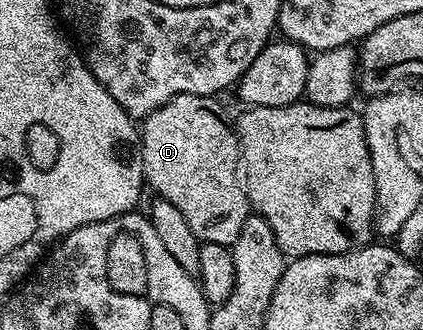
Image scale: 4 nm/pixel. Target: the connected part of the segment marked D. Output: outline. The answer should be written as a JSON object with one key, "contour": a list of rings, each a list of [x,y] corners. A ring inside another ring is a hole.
{"contour":[[[185,93],[165,101],[141,123],[141,146],[143,149],[143,178],[146,186],[155,190],[158,198],[177,205],[185,217],[189,229],[199,238],[200,244],[216,243],[230,247],[241,233],[249,214],[247,189],[240,178],[241,152],[239,132],[233,126],[233,119],[227,116],[225,108],[214,95],[194,95]]]}

